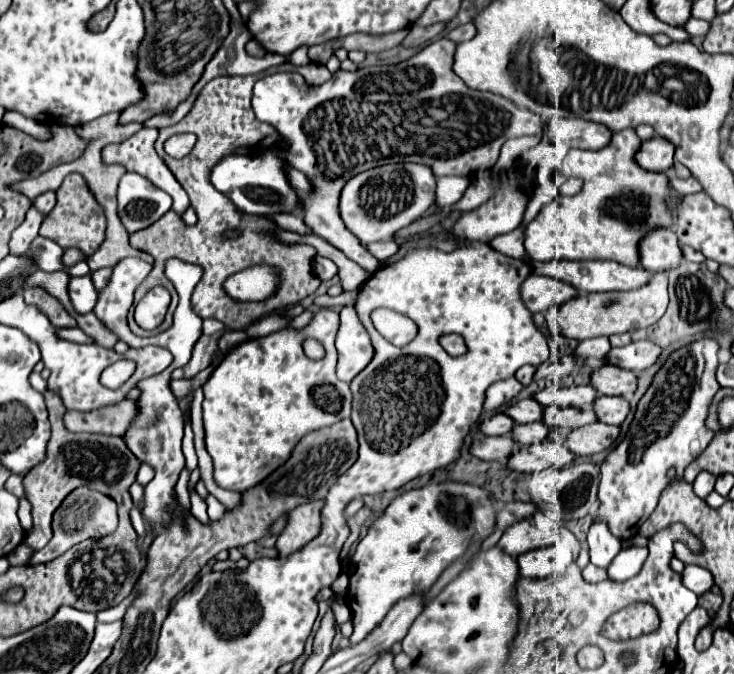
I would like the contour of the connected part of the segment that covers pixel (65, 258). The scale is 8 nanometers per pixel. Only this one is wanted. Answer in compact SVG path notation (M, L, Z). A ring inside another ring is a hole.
M76 247L64 249L64 255L62 255L62 263L64 263L66 267L72 267L72 265L76 265L78 261L86 261L86 255L84 255L80 249L76 249Z

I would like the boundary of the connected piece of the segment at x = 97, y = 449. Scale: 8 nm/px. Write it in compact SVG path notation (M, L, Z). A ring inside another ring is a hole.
M50 391L44 393L46 405L48 405L48 419L51 424L51 438L46 459L44 463L36 465L24 475L24 493L26 499L32 503L32 517L34 517L34 527L26 535L24 543L30 545L32 549L42 549L46 543L52 539L52 515L60 507L60 503L66 499L70 491L76 487L86 485L88 489L96 489L108 497L112 497L118 503L118 515L120 523L118 529L112 535L106 535L96 541L96 545L104 545L102 549L118 549L124 557L130 557L130 569L128 577L136 579L138 573L142 571L142 559L140 559L140 549L138 549L138 535L134 527L130 525L130 509L134 507L132 497L130 497L130 485L136 481L136 473L140 469L140 461L128 451L128 445L124 443L122 437L108 437L108 435L90 435L90 433L70 433L66 431L62 423L64 415L64 405L58 399L58 395L52 395ZM140 569L140 571L138 571Z

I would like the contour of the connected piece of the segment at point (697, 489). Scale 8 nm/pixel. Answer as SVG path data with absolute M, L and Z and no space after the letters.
M700 471L698 477L694 479L694 493L706 499L714 491L714 483L716 483L716 477L710 471Z

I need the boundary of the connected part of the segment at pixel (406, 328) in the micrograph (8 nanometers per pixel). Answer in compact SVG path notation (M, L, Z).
M376 309L372 313L372 323L378 333L396 347L408 345L418 335L418 327L410 317L390 309Z

